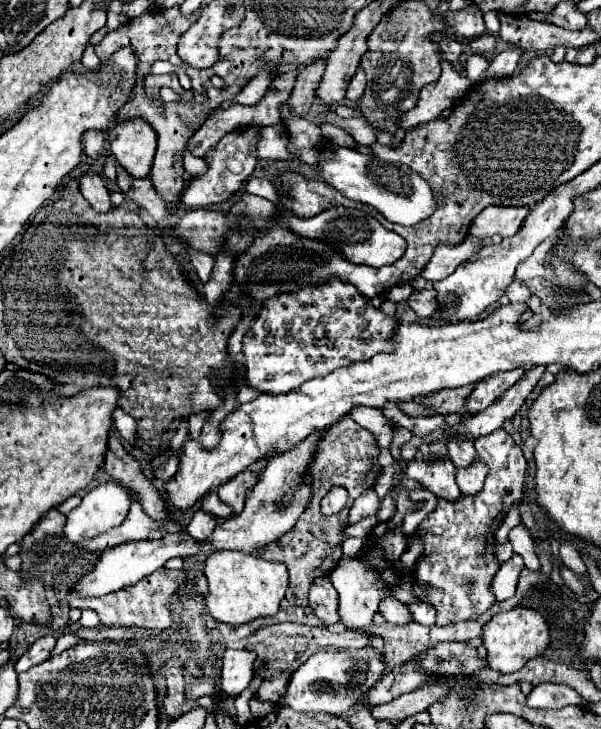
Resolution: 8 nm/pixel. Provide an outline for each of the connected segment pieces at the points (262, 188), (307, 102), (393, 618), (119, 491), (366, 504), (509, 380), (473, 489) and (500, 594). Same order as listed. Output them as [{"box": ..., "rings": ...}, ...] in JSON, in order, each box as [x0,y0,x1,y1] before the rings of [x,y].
[{"box":[246,177,282,209],"rings":[[[256,177],[249,179],[246,184],[246,191],[271,201],[276,205],[276,209],[282,207],[277,191],[275,192],[273,184],[266,179]]]},{"box":[288,61,326,117],"rings":[[[314,61],[312,65],[300,69],[298,79],[296,79],[296,85],[294,85],[294,89],[290,93],[290,99],[288,99],[288,107],[290,107],[290,111],[294,115],[306,117],[308,109],[314,103],[316,87],[318,87],[320,77],[324,75],[324,69],[326,69],[326,63],[324,61]]]},{"box":[380,597,412,625],"rings":[[[388,597],[386,601],[380,603],[380,615],[394,625],[406,625],[408,621],[412,621],[410,611],[406,609],[404,603],[400,603],[396,597]]]},{"box":[62,483,132,543],"rings":[[[104,483],[96,489],[92,489],[90,493],[86,493],[82,497],[82,503],[66,515],[62,539],[66,543],[80,543],[80,541],[88,541],[112,527],[118,527],[126,519],[130,503],[132,503],[132,493],[118,483]]]},{"box":[350,489,378,523],"rings":[[[368,489],[368,493],[360,495],[354,501],[354,505],[350,509],[350,523],[356,523],[358,519],[368,517],[368,515],[374,515],[376,507],[378,507],[378,495],[376,495],[374,489]]]},{"box":[466,369,526,413],"rings":[[[512,369],[512,371],[504,371],[504,373],[496,373],[492,377],[486,377],[484,381],[476,383],[476,389],[472,391],[472,395],[466,401],[468,413],[480,413],[484,411],[488,405],[492,405],[500,393],[504,393],[506,389],[510,389],[524,373],[526,369]]]},{"box":[456,457,488,495],"rings":[[[476,457],[476,461],[468,469],[456,471],[456,483],[464,495],[476,495],[484,485],[486,473],[488,473],[488,467],[484,465],[484,461]]]},{"box":[492,555,524,601],"rings":[[[514,555],[510,561],[502,563],[500,571],[492,581],[492,591],[498,601],[506,601],[514,595],[522,569],[524,569],[524,559],[520,555]]]}]

